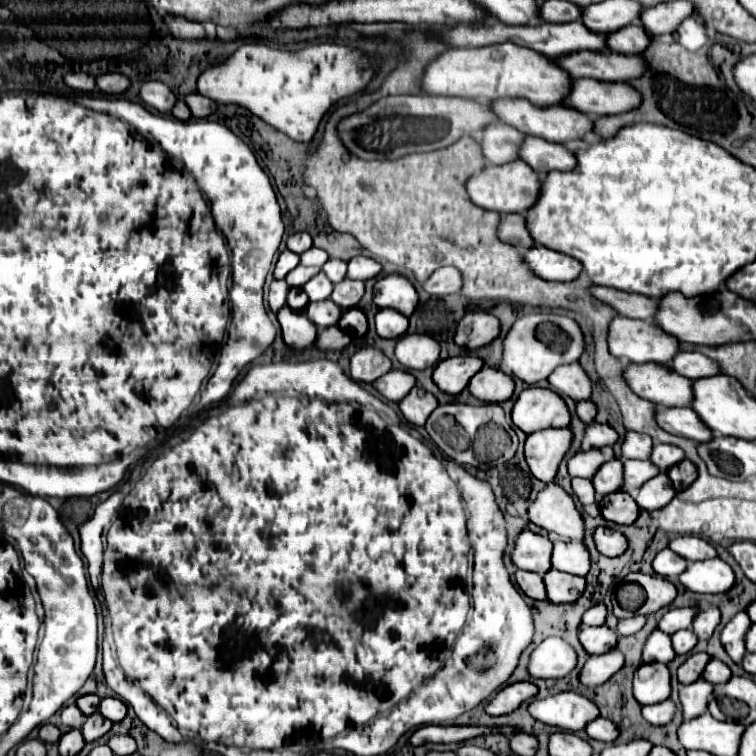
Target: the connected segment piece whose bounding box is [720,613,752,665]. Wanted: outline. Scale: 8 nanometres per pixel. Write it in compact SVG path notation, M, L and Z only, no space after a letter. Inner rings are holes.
M738 613L722 631L722 645L726 649L726 653L732 657L734 663L740 665L742 657L746 655L746 645L744 645L744 637L746 637L746 629L750 629L752 621L746 613Z

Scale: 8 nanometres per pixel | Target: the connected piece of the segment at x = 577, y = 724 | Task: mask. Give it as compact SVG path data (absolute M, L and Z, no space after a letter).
M564 691L546 699L530 701L528 711L534 719L560 727L564 731L582 731L590 721L600 717L598 707L590 699L574 691Z

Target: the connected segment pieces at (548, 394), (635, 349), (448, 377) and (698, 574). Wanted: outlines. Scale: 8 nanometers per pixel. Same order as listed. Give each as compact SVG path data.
M528 387L514 403L512 421L530 435L546 427L568 427L570 411L558 393L542 387Z
M614 317L610 323L608 345L614 357L628 359L630 363L670 363L678 351L678 339L662 331L654 323Z
M462 355L462 357L448 357L444 361L440 361L434 369L434 383L450 393L450 395L458 395L464 391L464 387L468 385L468 381L484 367L484 361L480 357L474 355Z
M714 557L690 561L688 569L678 579L696 593L726 593L734 585L734 571L726 561Z

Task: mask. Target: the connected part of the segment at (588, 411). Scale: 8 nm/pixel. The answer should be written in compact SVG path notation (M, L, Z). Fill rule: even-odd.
M580 401L576 407L576 413L584 423L592 423L596 417L596 405L592 401Z

